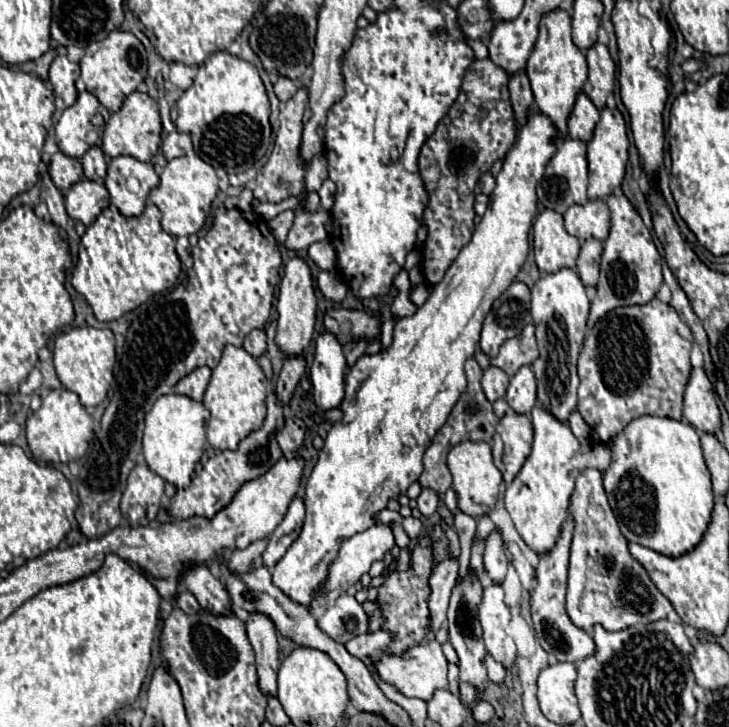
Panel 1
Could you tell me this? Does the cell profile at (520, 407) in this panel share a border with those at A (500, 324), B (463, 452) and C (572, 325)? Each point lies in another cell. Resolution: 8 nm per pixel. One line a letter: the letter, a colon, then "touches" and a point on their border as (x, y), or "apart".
A: apart
B: apart
C: touches (535, 384)

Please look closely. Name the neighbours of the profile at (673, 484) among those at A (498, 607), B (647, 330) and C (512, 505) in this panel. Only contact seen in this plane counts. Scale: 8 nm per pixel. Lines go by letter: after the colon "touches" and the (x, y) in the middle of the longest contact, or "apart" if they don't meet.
A: apart
B: touches (645, 415)
C: touches (611, 458)

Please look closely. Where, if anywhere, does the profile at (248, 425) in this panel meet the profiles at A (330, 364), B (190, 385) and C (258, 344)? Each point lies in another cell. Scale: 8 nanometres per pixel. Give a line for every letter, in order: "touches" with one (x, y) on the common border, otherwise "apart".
A: apart
B: touches (207, 385)
C: touches (248, 352)

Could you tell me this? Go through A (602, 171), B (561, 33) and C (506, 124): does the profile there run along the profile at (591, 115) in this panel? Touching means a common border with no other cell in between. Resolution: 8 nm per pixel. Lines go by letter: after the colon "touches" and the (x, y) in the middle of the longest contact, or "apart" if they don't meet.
A: touches (595, 127)
B: touches (570, 113)
C: apart

